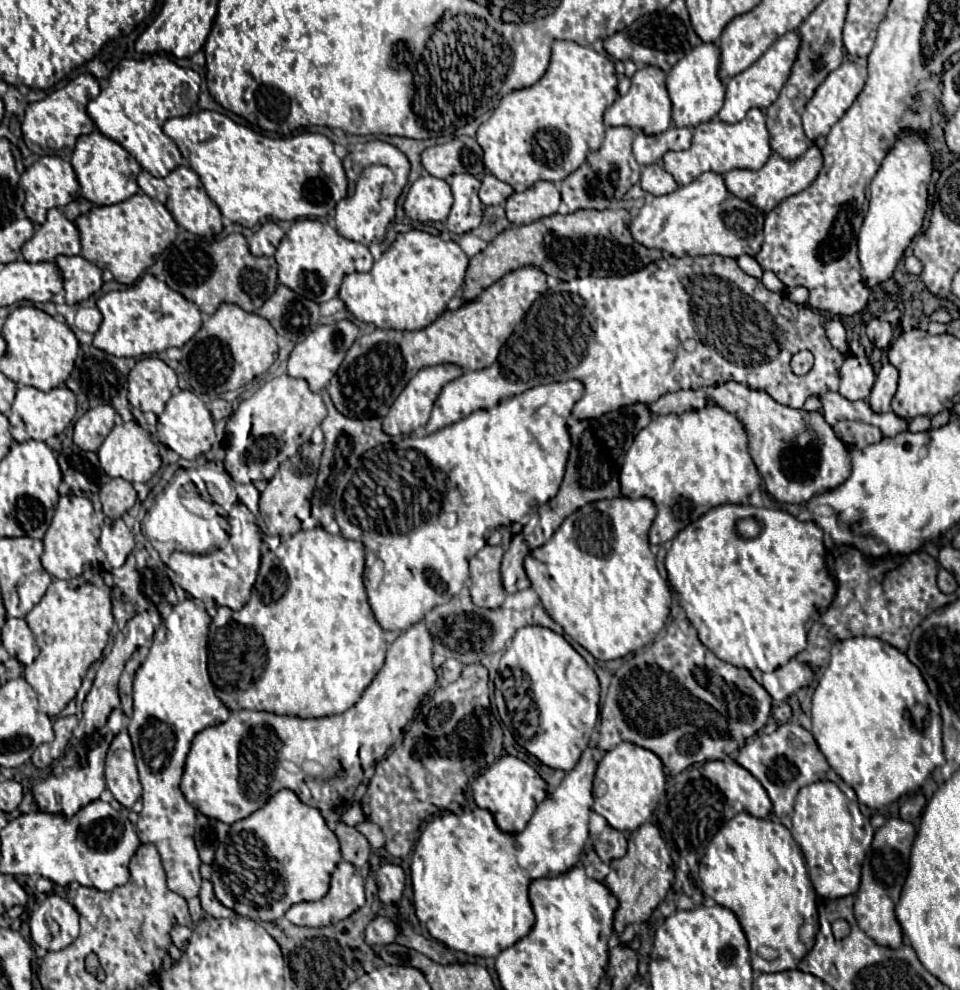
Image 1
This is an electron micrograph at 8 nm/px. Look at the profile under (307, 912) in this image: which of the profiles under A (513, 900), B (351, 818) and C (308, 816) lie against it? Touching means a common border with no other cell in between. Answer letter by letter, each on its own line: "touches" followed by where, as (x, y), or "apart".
A: apart
B: apart
C: touches (312, 900)

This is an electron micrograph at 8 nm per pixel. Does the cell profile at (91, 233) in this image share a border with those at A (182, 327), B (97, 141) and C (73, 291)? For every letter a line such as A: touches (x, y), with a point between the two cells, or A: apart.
A: touches (137, 278)
B: touches (117, 202)
C: touches (94, 264)

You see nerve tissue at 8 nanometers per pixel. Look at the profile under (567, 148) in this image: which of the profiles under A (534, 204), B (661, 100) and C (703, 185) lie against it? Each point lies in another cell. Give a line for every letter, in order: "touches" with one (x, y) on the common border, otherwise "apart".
A: touches (535, 183)
B: touches (606, 109)
C: apart

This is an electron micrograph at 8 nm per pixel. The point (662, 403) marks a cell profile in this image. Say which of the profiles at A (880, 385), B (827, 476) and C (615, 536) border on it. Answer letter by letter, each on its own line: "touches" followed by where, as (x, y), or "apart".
A: apart
B: touches (707, 396)
C: apart

